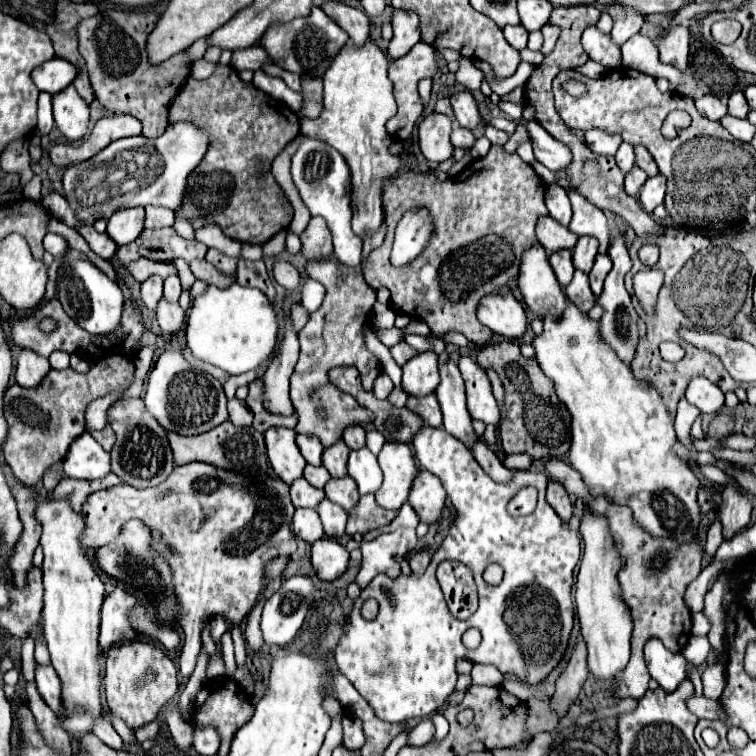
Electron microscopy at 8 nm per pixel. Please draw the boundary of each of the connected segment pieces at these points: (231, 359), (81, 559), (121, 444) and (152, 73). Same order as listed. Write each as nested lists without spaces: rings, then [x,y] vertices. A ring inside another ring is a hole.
[[[236,282],[224,290],[208,286],[206,294],[198,296],[188,310],[186,340],[196,358],[228,374],[244,374],[248,370],[258,370],[270,360],[278,340],[278,318],[272,302],[258,288],[244,288]]]
[[[40,500],[36,518],[44,528],[40,538],[44,548],[42,630],[52,666],[62,682],[64,716],[60,718],[60,724],[68,734],[72,734],[72,738],[80,738],[92,732],[96,718],[102,714],[98,630],[100,608],[104,602],[104,582],[94,568],[92,556],[80,544],[84,530],[82,514],[76,514],[66,500]],[[76,706],[82,706],[84,712],[76,712]]]
[[[142,398],[124,400],[116,406],[112,406],[108,410],[108,424],[116,432],[116,444],[110,452],[112,472],[116,476],[120,476],[120,480],[124,484],[130,484],[138,490],[144,490],[144,488],[162,484],[170,476],[174,462],[172,462],[172,450],[168,446],[168,438],[166,438],[166,430],[146,410]]]
[[[104,10],[82,20],[80,54],[86,60],[90,84],[96,98],[110,112],[124,112],[138,118],[144,126],[142,136],[158,138],[168,126],[168,104],[174,100],[184,80],[190,76],[190,60],[176,54],[170,60],[152,66],[146,58],[146,36],[158,22],[158,14],[144,10]]]

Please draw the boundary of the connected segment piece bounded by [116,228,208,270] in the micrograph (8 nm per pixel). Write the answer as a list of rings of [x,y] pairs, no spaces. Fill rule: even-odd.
[[[160,228],[144,230],[138,240],[118,248],[116,256],[120,264],[128,270],[128,264],[140,258],[148,258],[154,262],[170,262],[174,258],[182,258],[190,264],[196,258],[202,260],[206,256],[206,250],[208,248],[202,242],[188,242],[180,238],[172,228]]]

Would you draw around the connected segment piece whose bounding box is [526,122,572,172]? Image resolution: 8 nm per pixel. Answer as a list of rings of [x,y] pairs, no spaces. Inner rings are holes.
[[[526,122],[526,128],[532,138],[532,148],[534,148],[536,160],[542,162],[552,172],[564,172],[572,162],[570,148],[562,140],[556,140],[554,136],[550,136],[538,122],[534,122],[534,124]]]

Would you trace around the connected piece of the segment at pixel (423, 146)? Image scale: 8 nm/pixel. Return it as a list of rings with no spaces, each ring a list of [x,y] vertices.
[[[438,112],[428,114],[422,124],[418,126],[418,142],[424,158],[428,162],[446,162],[452,158],[452,142],[450,142],[452,122],[448,116],[442,116]]]

